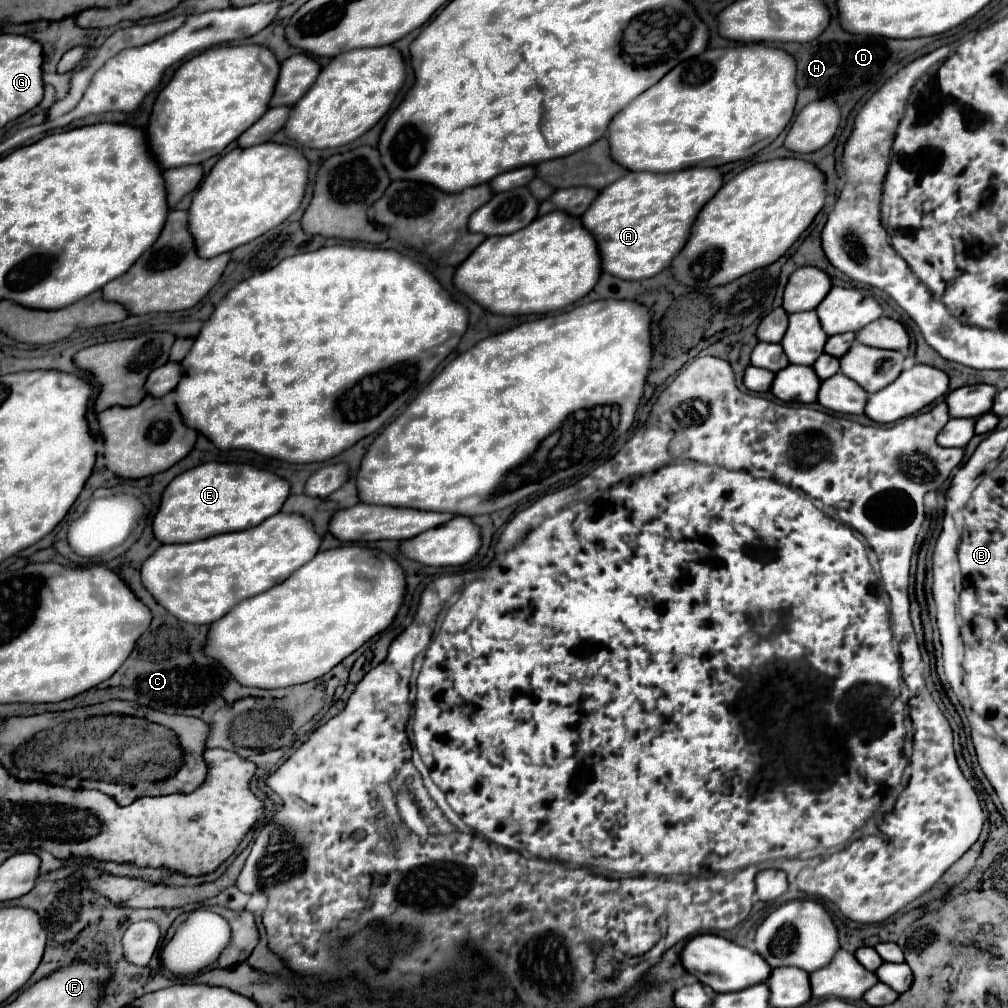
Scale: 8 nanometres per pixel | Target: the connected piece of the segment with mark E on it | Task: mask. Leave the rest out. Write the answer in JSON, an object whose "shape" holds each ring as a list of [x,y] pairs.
{"shape":[[[202,463],[198,467],[192,467],[180,475],[176,475],[168,487],[162,493],[162,501],[158,507],[158,513],[152,519],[152,531],[154,537],[160,543],[192,543],[200,539],[208,539],[212,535],[228,533],[228,531],[244,531],[248,527],[256,527],[270,515],[276,515],[280,507],[284,505],[286,497],[290,493],[290,485],[276,477],[274,473],[256,469],[252,465],[240,465],[240,463]]]}

